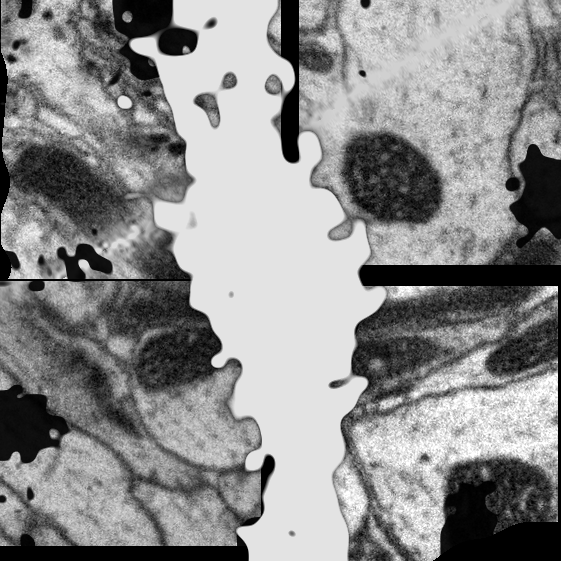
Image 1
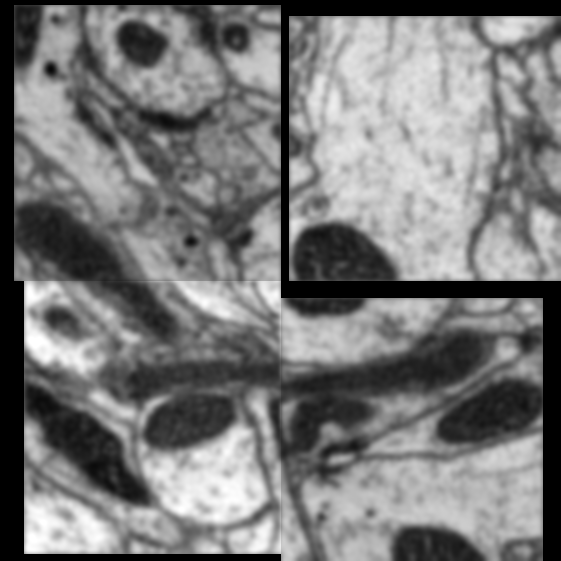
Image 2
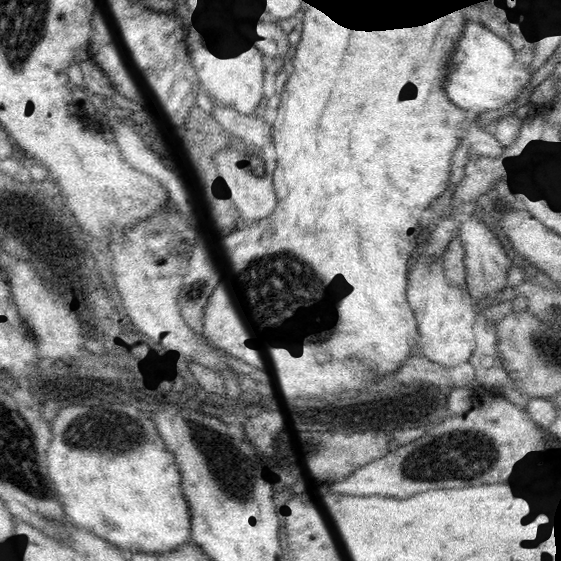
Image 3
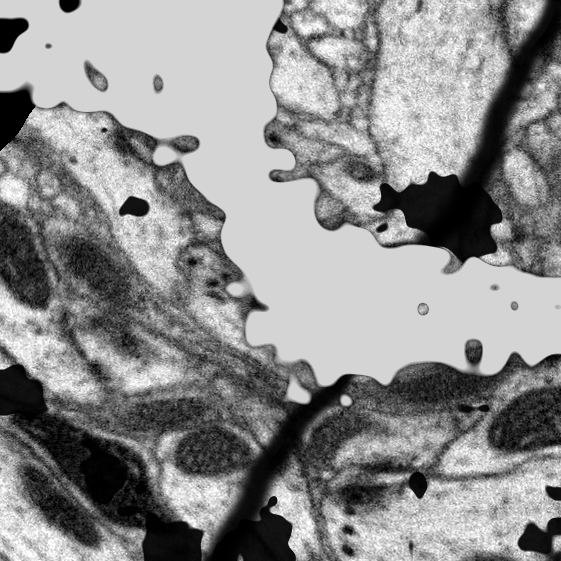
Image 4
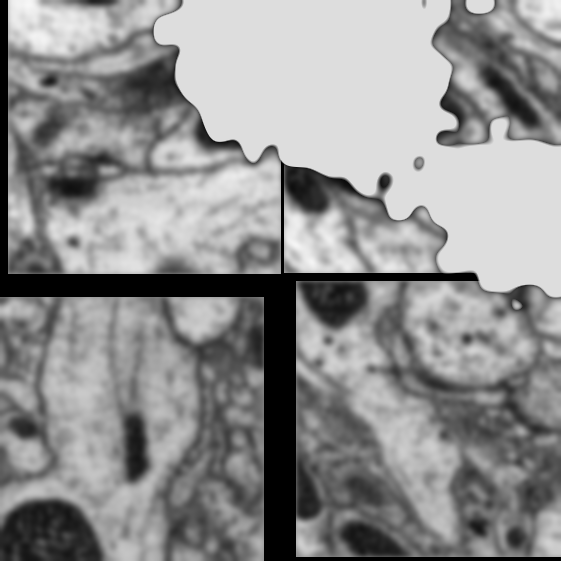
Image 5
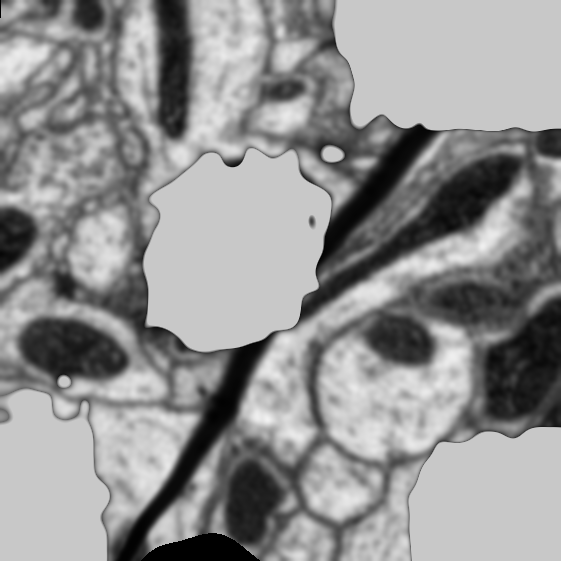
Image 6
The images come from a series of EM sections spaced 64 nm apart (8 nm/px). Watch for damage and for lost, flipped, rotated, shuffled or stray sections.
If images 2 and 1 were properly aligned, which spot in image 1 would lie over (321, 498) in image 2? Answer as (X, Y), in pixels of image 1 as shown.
(374, 444)

